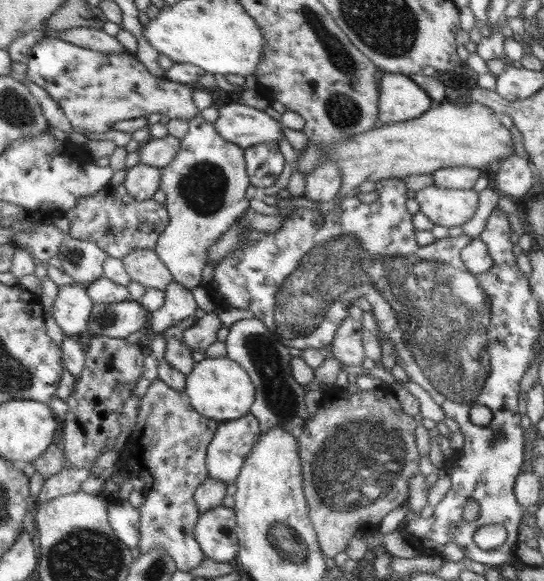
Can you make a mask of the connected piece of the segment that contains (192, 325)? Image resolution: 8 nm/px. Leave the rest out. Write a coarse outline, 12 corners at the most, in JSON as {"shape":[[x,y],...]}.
{"shape":[[213,311],[181,326],[178,335],[204,353],[217,341],[221,320]]}

